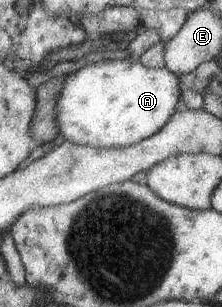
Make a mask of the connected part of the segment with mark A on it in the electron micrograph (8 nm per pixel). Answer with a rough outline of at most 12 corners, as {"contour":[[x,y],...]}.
{"contour":[[137,59],[64,76],[54,111],[76,145],[159,132],[179,76]]}

